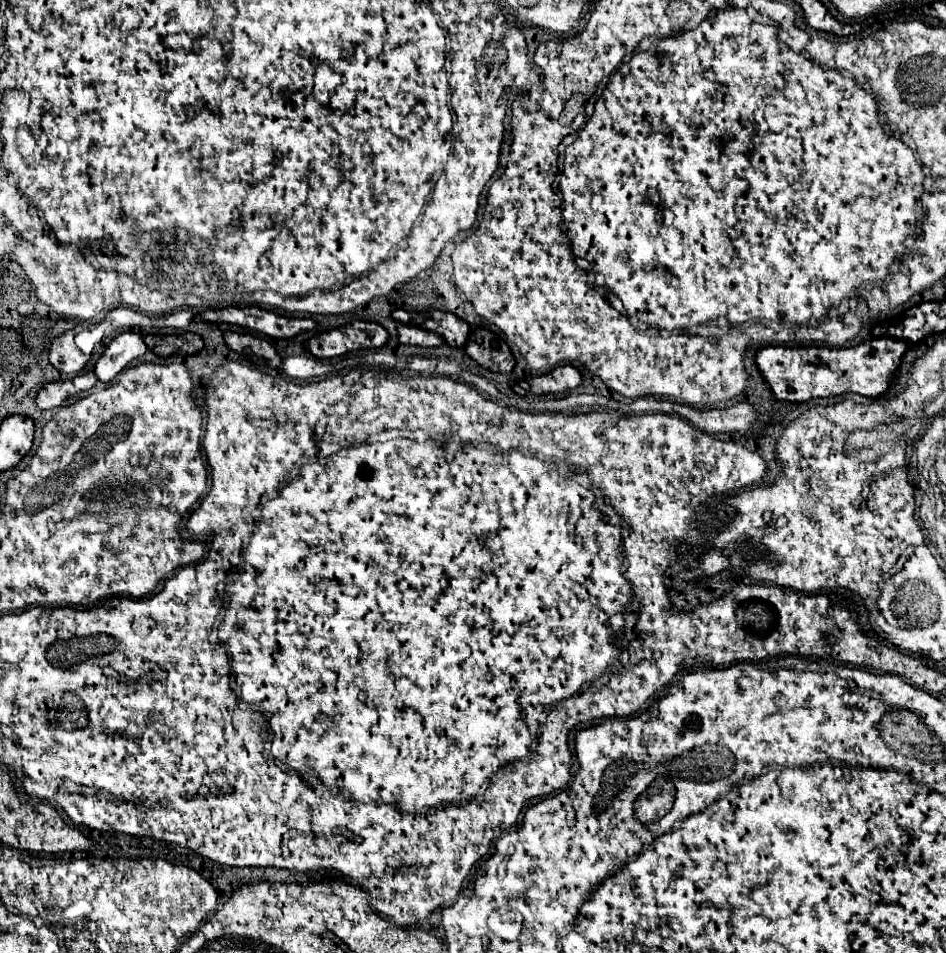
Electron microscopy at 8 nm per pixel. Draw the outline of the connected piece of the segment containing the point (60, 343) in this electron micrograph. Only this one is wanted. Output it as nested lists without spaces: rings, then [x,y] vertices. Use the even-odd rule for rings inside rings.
[[[69,330],[65,334],[61,334],[59,338],[53,340],[51,344],[51,350],[49,350],[49,360],[51,364],[59,370],[59,372],[65,372],[65,374],[77,374],[85,368],[85,364],[89,362],[89,356],[83,354],[75,342],[75,332]]]

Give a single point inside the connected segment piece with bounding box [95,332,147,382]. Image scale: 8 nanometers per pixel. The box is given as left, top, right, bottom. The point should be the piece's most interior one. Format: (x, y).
(126, 347)

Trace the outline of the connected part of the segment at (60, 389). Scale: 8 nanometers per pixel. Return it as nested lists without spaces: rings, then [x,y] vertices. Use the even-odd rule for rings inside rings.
[[[51,382],[37,394],[37,406],[41,410],[51,410],[63,406],[71,396],[71,382]]]

